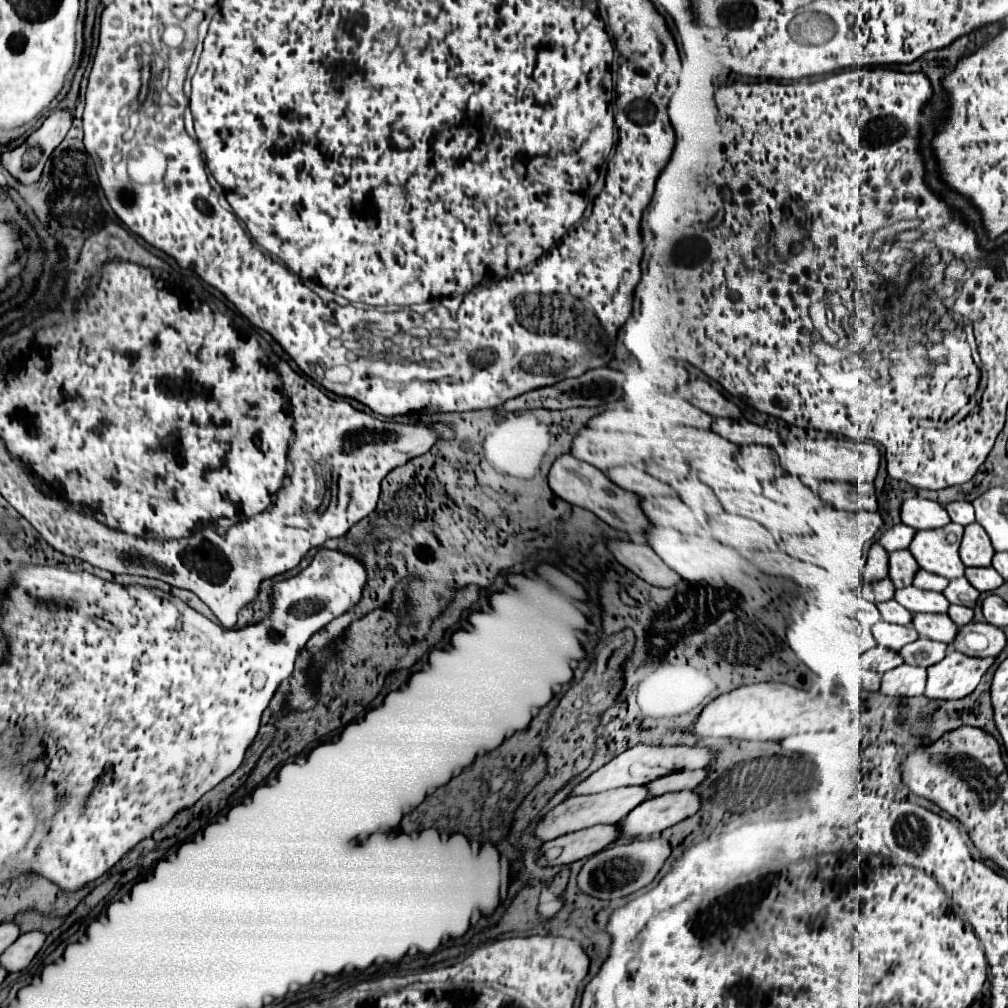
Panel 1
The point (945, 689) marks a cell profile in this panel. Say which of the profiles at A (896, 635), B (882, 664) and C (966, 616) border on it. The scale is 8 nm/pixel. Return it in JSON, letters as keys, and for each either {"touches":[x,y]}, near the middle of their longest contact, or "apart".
{"A":"apart","B":"apart","C":"apart"}

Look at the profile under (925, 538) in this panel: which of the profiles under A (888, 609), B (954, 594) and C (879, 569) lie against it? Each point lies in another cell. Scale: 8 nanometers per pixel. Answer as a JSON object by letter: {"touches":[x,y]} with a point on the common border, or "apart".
{"A":"apart","B":{"touches":[957,577]},"C":"apart"}

